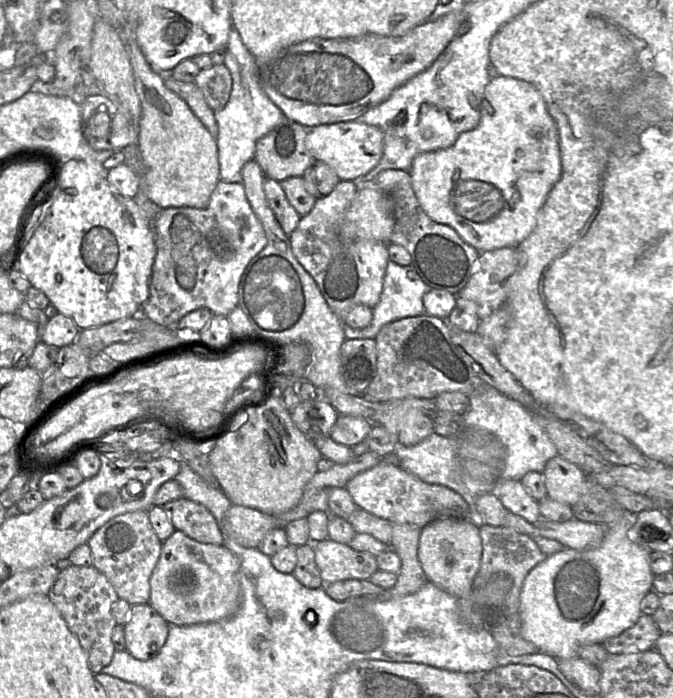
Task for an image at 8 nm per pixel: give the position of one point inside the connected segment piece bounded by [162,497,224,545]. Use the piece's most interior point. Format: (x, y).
(194, 519)

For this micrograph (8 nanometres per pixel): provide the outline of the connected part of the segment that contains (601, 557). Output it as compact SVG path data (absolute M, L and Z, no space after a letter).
M614 508L614 520L605 523L606 534L595 548L575 550L565 548L547 556L526 576L520 593L521 635L534 643L540 652L550 654L557 660L578 656L578 649L587 644L601 644L618 636L633 626L642 615L641 603L653 587L654 575L650 569L651 551L633 541L633 528L637 515L625 508Z

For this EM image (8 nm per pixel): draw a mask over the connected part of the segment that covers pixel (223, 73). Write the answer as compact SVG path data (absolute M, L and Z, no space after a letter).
M214 64L210 68L202 69L195 78L195 83L213 111L226 106L232 90L232 77L224 64Z

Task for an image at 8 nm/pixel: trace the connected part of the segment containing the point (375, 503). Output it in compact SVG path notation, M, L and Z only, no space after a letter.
M382 459L374 467L356 474L345 488L358 508L391 523L409 524L423 528L440 518L468 519L469 506L454 490L422 481L402 466Z

